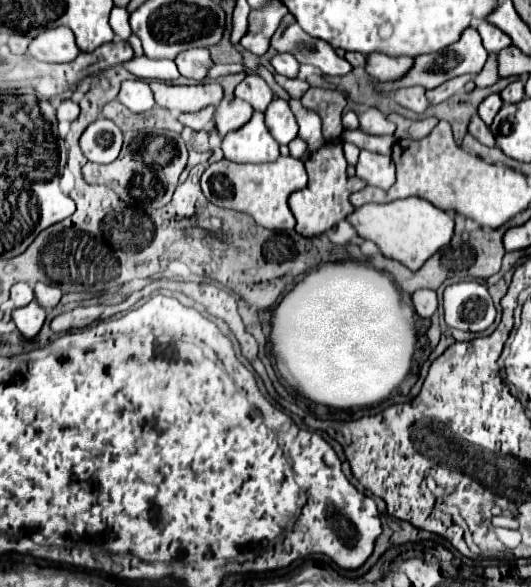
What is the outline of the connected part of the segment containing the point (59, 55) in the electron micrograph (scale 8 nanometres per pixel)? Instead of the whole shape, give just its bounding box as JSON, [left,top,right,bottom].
[27,26,79,62]

